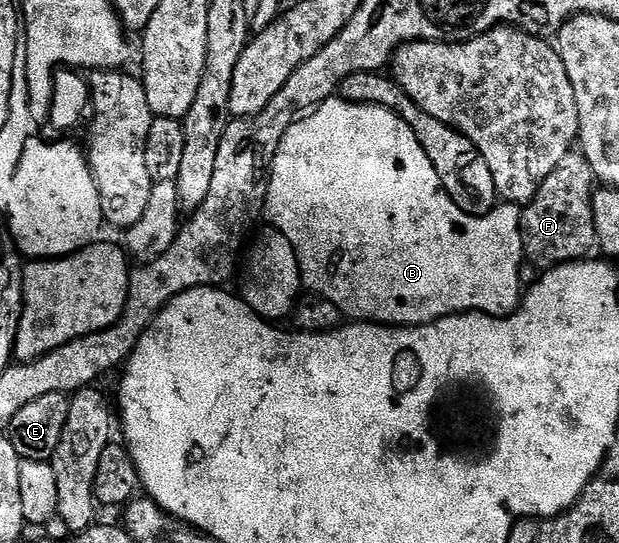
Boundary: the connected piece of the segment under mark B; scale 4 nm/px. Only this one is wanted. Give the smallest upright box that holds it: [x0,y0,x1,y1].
[265,96,525,326]

